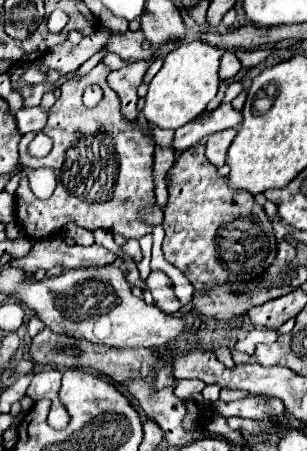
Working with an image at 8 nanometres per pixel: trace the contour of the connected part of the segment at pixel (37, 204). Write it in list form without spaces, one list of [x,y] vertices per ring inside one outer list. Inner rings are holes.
[[[98,63],[80,81],[66,81],[60,91],[62,95],[54,103],[48,115],[48,123],[42,129],[54,141],[52,151],[36,159],[28,153],[28,143],[36,133],[26,133],[20,141],[20,161],[24,167],[40,169],[48,167],[56,175],[56,189],[50,199],[38,199],[28,183],[28,177],[20,181],[16,189],[16,217],[24,227],[26,235],[34,241],[50,239],[68,223],[76,223],[86,229],[106,229],[110,233],[120,233],[122,237],[140,239],[152,233],[150,225],[138,221],[138,207],[154,197],[152,183],[152,163],[154,163],[154,137],[144,133],[140,123],[130,123],[120,111],[118,95],[108,87],[106,77],[110,69]],[[98,83],[104,89],[104,99],[98,107],[86,109],[82,105],[82,91],[86,85]]]

